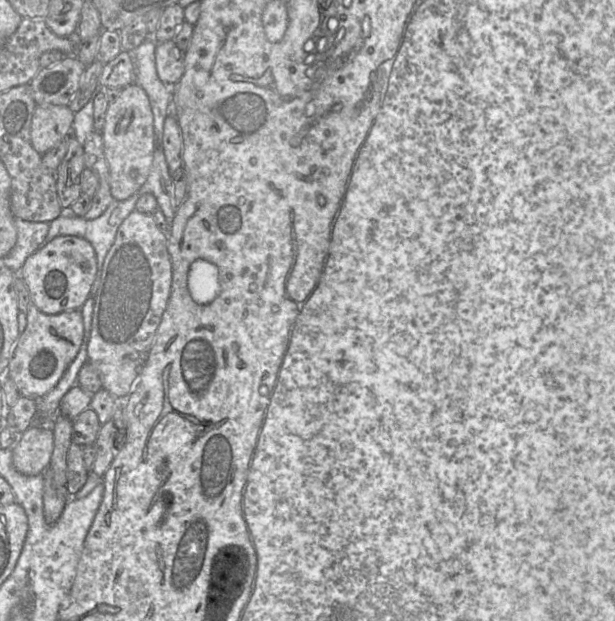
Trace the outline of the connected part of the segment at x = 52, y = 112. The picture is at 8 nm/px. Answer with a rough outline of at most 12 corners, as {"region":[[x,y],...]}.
{"region":[[38,105],[31,143],[43,154],[72,132],[67,105]]}

